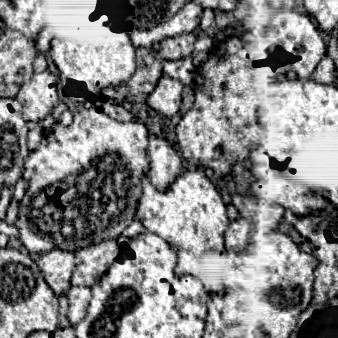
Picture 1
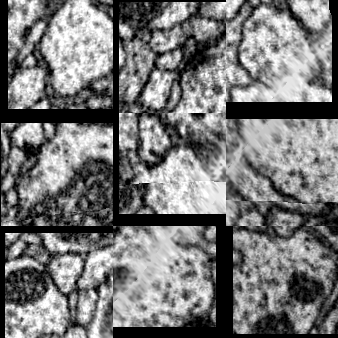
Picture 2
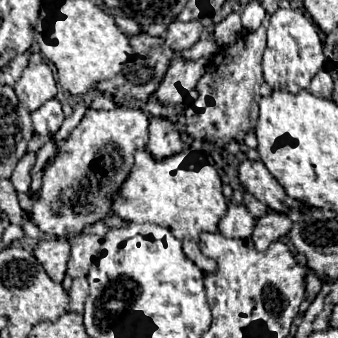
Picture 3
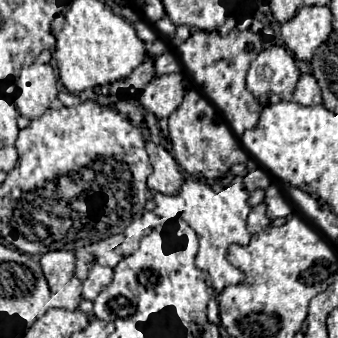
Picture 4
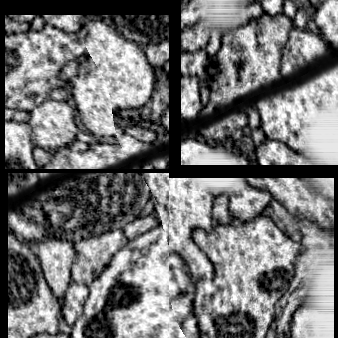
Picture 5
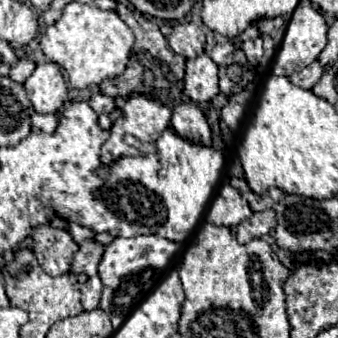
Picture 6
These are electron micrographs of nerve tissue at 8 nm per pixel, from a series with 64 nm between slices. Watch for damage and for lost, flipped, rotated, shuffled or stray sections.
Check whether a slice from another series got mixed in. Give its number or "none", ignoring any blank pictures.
none

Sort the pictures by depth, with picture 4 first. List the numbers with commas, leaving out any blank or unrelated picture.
4, 5, 1, 2, 3, 6

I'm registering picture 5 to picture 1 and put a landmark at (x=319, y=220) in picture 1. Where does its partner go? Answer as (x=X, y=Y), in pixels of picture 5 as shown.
(x=307, y=211)

